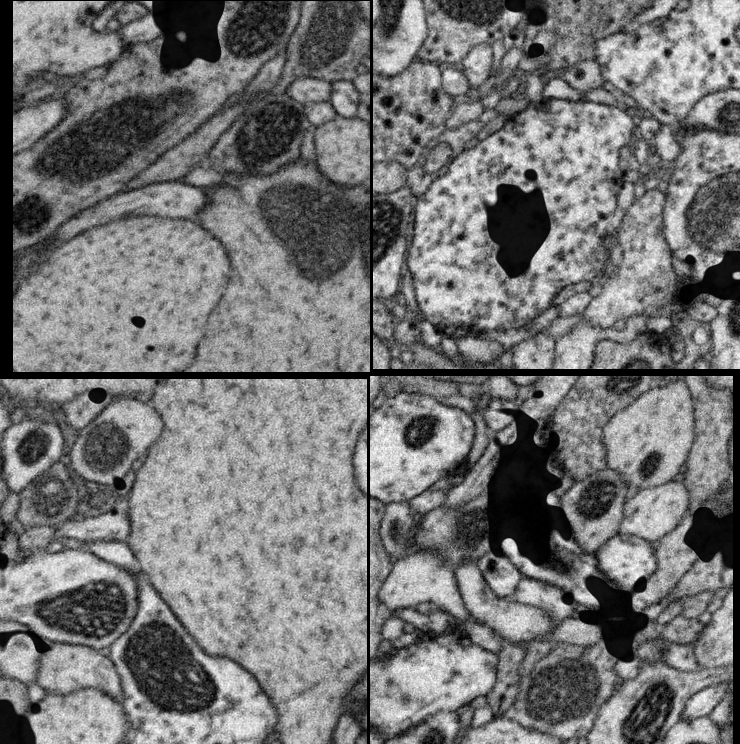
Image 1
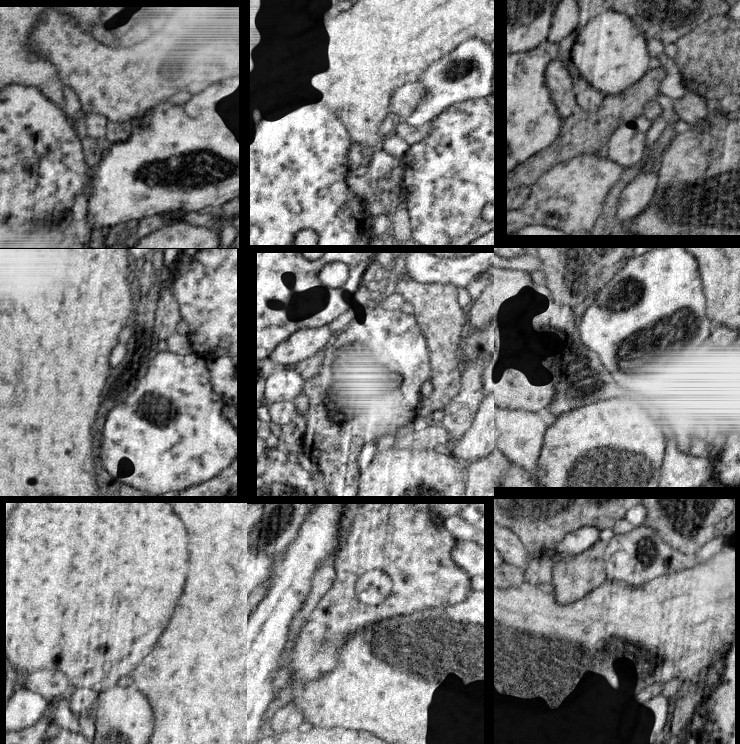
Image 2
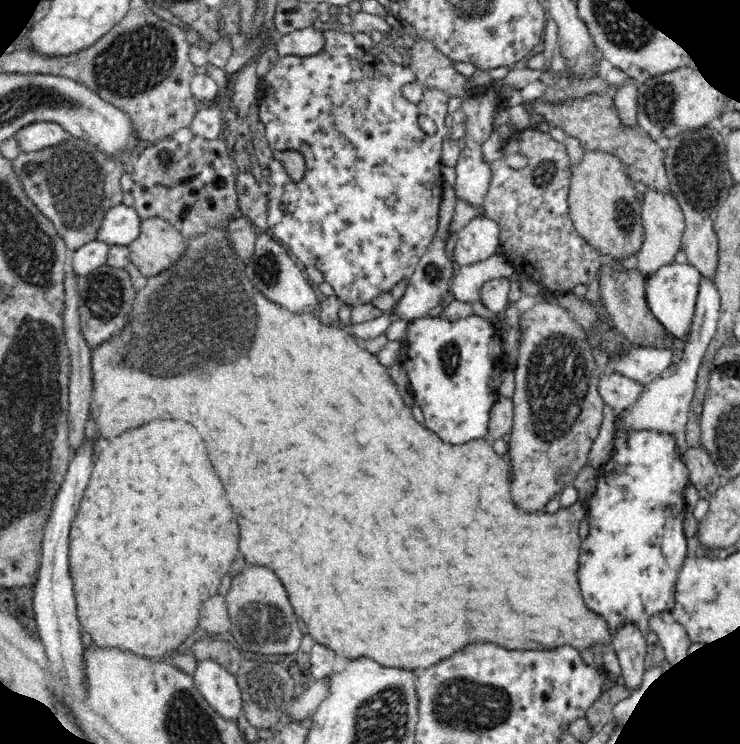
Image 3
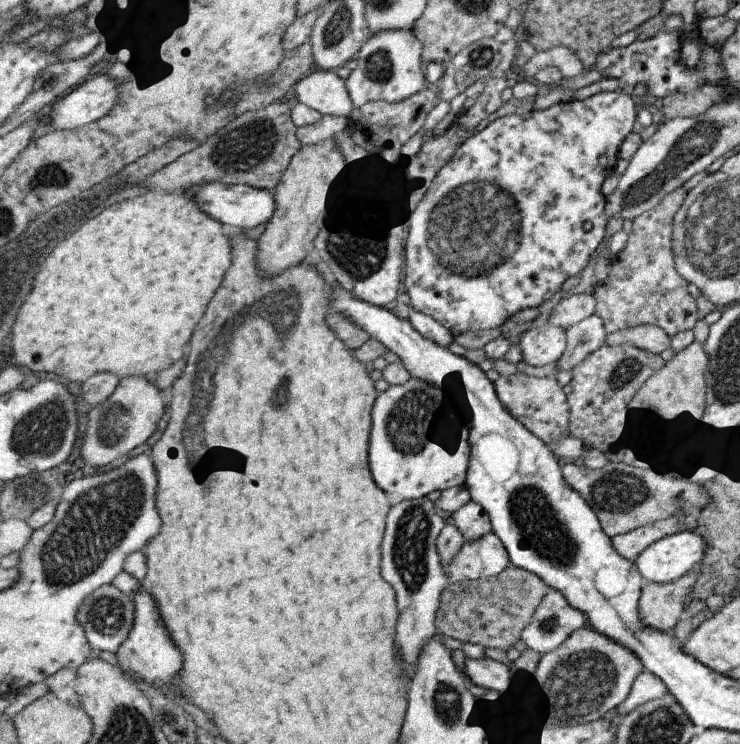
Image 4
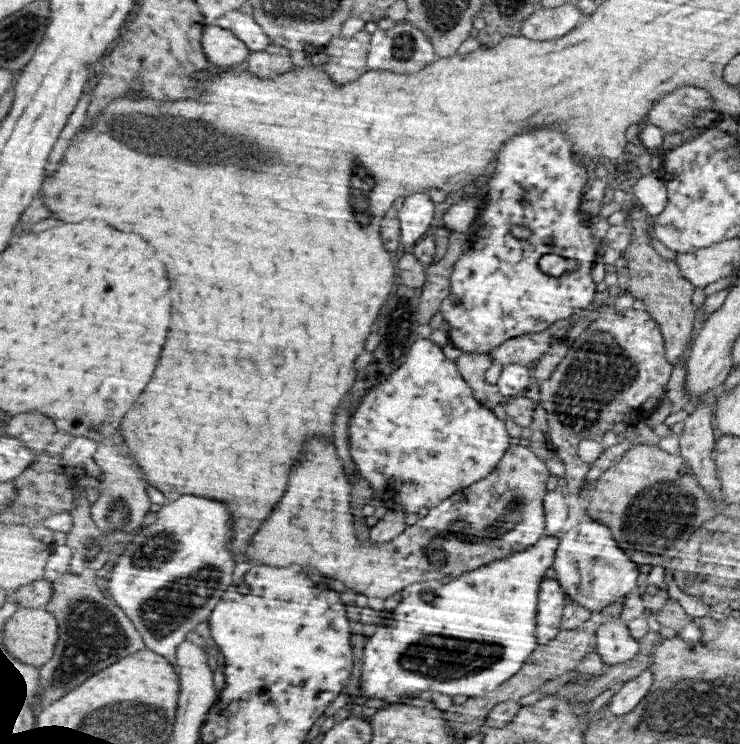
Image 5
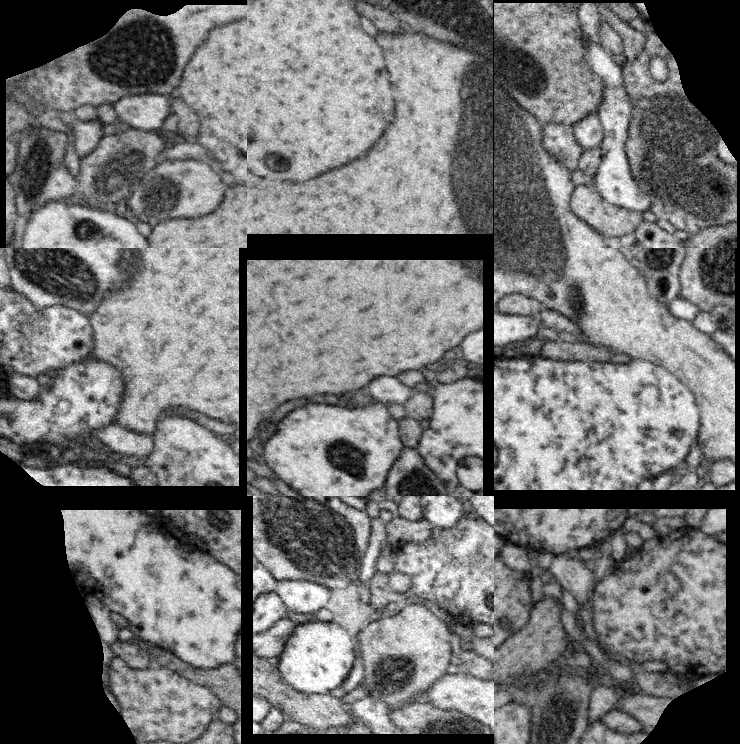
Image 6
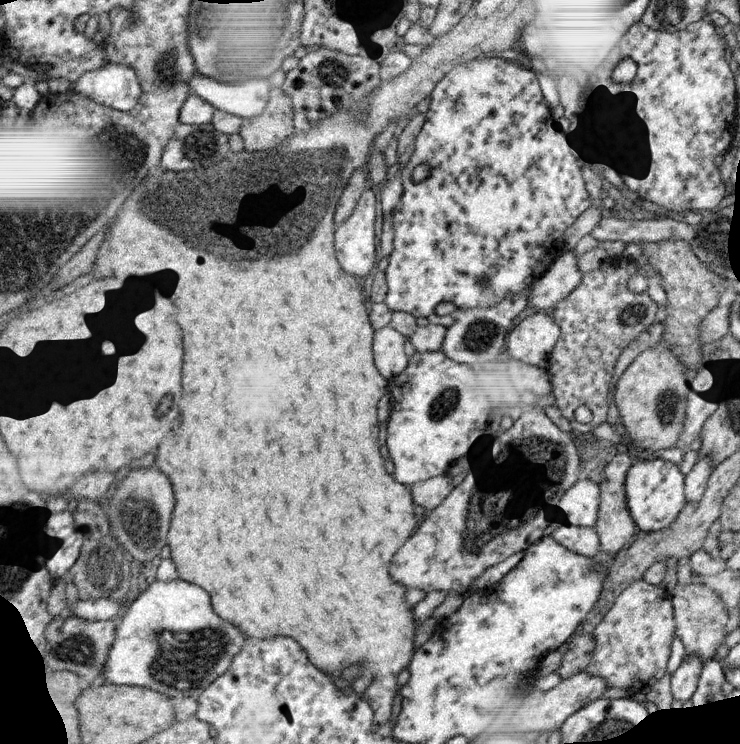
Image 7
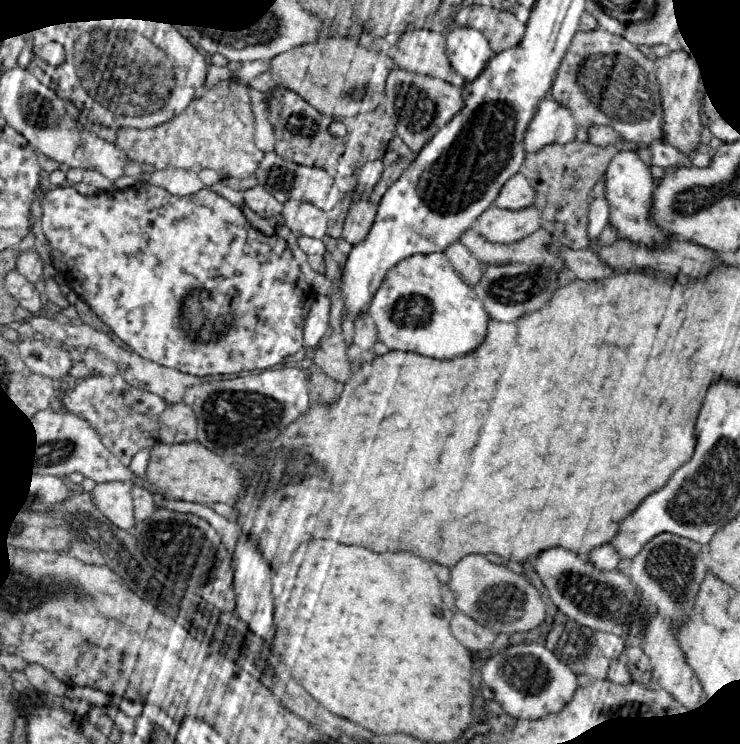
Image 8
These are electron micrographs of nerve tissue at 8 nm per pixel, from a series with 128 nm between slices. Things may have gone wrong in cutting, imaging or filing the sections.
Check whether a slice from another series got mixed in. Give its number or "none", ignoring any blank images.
none

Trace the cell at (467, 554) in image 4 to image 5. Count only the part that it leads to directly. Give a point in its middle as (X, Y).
(552, 601)

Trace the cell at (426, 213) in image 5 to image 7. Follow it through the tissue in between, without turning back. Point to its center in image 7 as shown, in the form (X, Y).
(356, 238)

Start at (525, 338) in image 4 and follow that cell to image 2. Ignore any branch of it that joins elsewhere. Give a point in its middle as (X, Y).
(285, 387)

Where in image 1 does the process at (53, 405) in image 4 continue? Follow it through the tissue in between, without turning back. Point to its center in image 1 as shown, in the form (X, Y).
(31, 448)

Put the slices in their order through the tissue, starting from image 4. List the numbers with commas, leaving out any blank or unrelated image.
4, 8, 1, 3, 7, 6, 2, 5

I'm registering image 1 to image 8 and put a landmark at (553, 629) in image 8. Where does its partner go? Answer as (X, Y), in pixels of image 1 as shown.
(69, 483)

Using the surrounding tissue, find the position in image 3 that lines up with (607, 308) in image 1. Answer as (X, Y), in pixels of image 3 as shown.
(474, 153)

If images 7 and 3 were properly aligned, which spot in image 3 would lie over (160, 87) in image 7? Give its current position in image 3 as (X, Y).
(32, 266)

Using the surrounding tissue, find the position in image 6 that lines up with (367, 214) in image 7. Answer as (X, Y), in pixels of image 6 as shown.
(518, 327)

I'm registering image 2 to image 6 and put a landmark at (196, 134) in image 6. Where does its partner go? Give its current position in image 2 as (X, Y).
(78, 676)

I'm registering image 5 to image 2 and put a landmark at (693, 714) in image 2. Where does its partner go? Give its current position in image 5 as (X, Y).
(452, 216)

